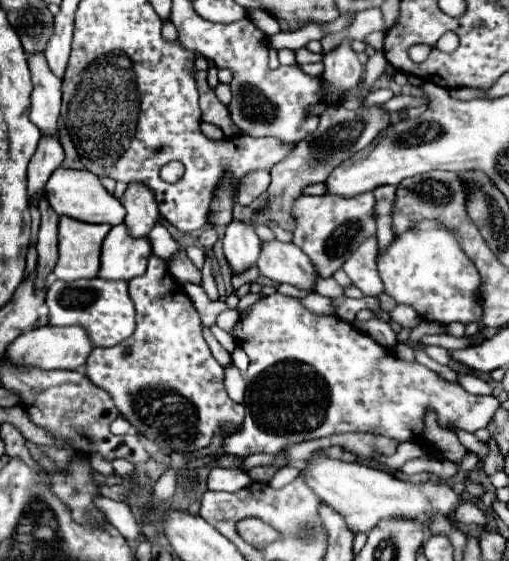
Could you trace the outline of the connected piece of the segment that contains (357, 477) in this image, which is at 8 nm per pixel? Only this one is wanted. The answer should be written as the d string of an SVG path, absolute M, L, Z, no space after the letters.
M314 451L308 459L308 465L302 469L304 481L308 487L328 505L338 509L346 517L346 523L350 525L352 533L370 531L374 525L378 525L380 519L390 517L410 517L410 519L422 519L426 513L442 513L450 515L450 511L456 507L456 501L460 495L452 491L444 483L410 483L396 477L390 477L382 471L364 467L360 463L346 463L340 459L332 459L324 451Z

